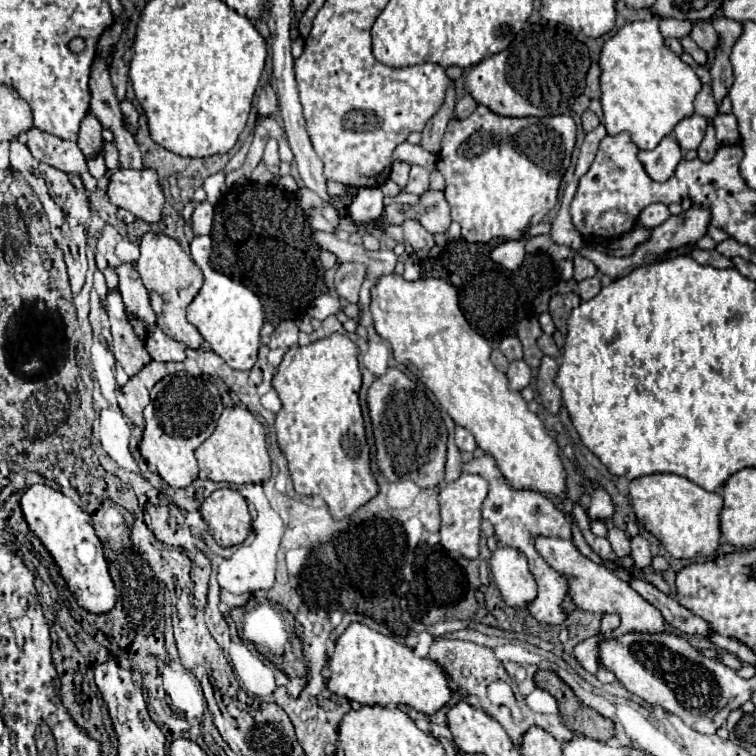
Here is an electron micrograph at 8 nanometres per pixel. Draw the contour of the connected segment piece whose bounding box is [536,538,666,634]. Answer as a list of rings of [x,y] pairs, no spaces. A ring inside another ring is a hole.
[[[540,538],[536,542],[538,552],[544,556],[544,560],[556,568],[558,572],[564,572],[570,580],[570,592],[572,600],[576,600],[576,606],[586,612],[600,612],[600,614],[618,614],[622,620],[622,634],[624,632],[650,632],[660,634],[666,628],[666,620],[660,614],[658,608],[654,608],[648,600],[644,600],[626,580],[616,576],[614,572],[606,570],[604,566],[592,562],[580,550],[574,546],[572,540],[558,540],[558,538]]]

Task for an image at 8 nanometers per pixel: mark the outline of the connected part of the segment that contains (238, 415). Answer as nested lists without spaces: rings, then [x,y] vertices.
[[[226,408],[218,420],[214,434],[196,448],[199,478],[206,476],[214,482],[228,484],[262,484],[270,478],[270,456],[266,450],[264,426],[246,408]]]

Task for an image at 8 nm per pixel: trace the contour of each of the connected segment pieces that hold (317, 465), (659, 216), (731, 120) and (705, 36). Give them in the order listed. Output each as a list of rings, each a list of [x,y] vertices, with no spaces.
[[[330,334],[328,338],[316,340],[308,346],[292,346],[284,354],[284,360],[272,378],[272,386],[282,400],[282,408],[276,414],[276,434],[288,460],[294,490],[304,496],[322,496],[336,520],[348,518],[378,494],[378,486],[370,472],[370,448],[366,444],[362,410],[358,404],[358,390],[362,384],[358,352],[358,346],[348,336]]]
[[[650,204],[640,212],[640,222],[648,228],[656,228],[662,222],[666,222],[668,218],[670,218],[670,212],[666,204]]]
[[[732,113],[717,114],[713,124],[719,129],[719,134],[716,134],[719,145],[732,145],[739,141],[737,120]]]
[[[700,20],[694,24],[692,32],[690,32],[690,38],[706,52],[714,50],[716,44],[718,44],[718,32],[712,28],[712,22],[710,20]]]

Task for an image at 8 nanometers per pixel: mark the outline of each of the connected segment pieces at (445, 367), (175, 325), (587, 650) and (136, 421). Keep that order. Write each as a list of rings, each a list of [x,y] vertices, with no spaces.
[[[392,272],[380,276],[378,284],[370,290],[370,296],[374,328],[384,340],[390,342],[396,362],[404,364],[418,380],[422,380],[434,392],[442,408],[452,416],[458,426],[464,426],[474,434],[478,446],[486,454],[494,456],[500,472],[510,482],[510,486],[536,490],[550,498],[562,500],[562,494],[566,492],[566,472],[558,458],[558,446],[554,438],[546,432],[542,420],[528,410],[522,394],[508,388],[506,374],[498,372],[490,362],[490,344],[466,322],[458,304],[458,290],[450,282],[440,278],[420,278],[408,282],[400,274]]]
[[[146,232],[140,238],[140,258],[134,262],[134,266],[140,274],[144,288],[148,290],[150,306],[158,316],[158,328],[166,336],[182,342],[188,348],[200,348],[202,336],[186,320],[186,306],[192,302],[192,296],[196,296],[196,292],[202,288],[204,278],[202,278],[200,268],[192,262],[190,254],[186,254],[182,246],[170,236]]]
[[[596,636],[576,644],[574,646],[574,658],[586,672],[596,674],[598,672],[598,664],[596,664]]]
[[[150,360],[138,374],[134,374],[118,392],[118,406],[120,410],[132,420],[134,426],[144,428],[144,416],[142,410],[146,408],[150,400],[152,386],[162,380],[164,376],[184,370],[182,362],[156,362]]]

